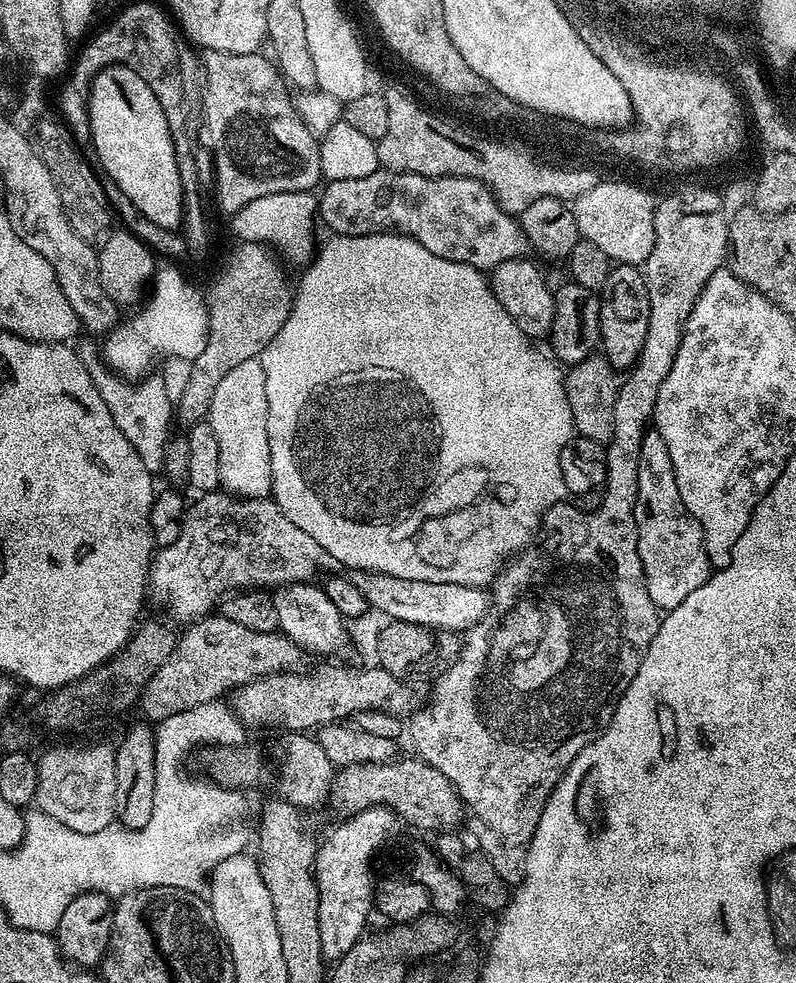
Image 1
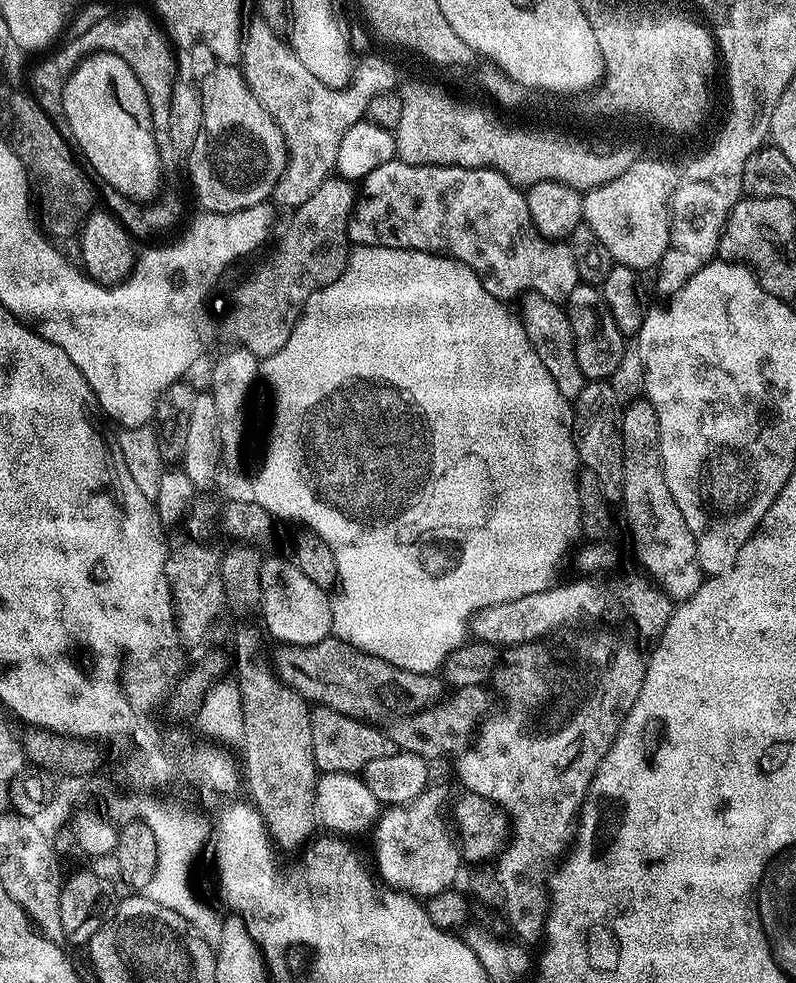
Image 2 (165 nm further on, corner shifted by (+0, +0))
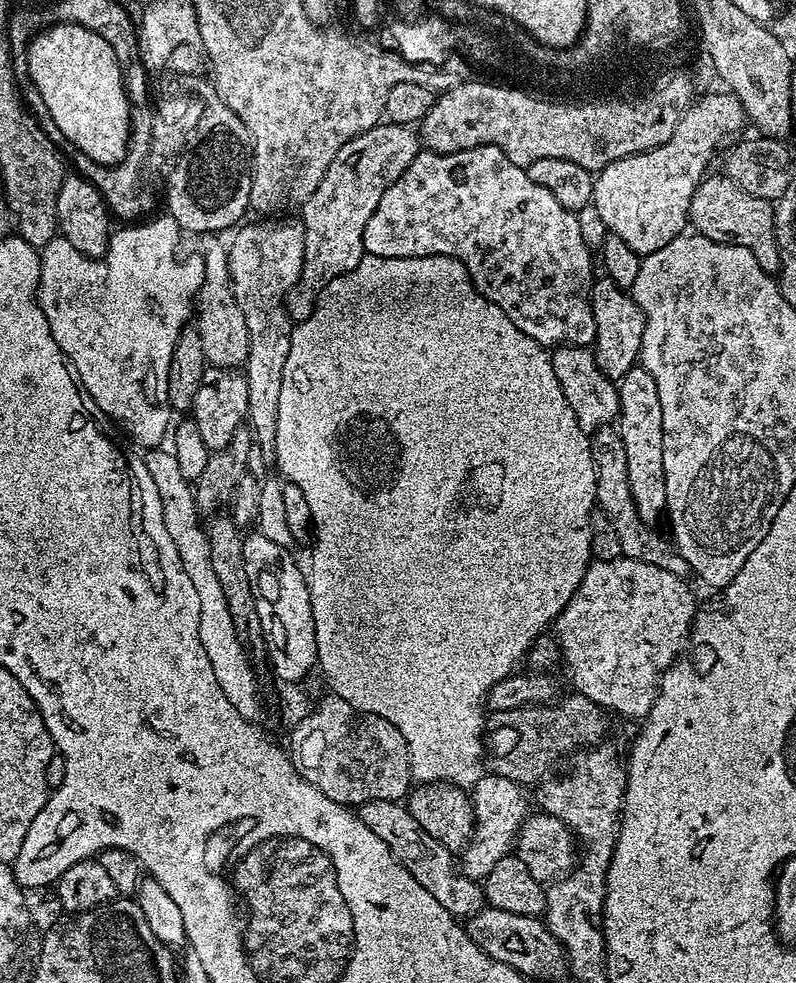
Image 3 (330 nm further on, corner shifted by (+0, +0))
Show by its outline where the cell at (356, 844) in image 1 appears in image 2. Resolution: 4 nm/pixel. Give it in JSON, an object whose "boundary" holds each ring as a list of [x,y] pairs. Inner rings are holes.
{"boundary":[[[425,791],[418,800],[410,804],[394,804],[387,807],[379,816],[372,832],[372,841],[380,851],[381,868],[395,881],[397,889],[412,890],[416,884],[416,860],[412,852],[420,852],[420,892],[424,898],[447,892],[457,883],[454,874],[454,850],[450,842],[453,833],[448,833],[449,821],[440,813],[440,800],[432,793]]]}

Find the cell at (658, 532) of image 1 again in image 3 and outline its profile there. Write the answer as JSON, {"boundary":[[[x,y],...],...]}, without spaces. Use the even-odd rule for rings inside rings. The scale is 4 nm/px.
{"boundary":[[[642,366],[632,368],[620,381],[620,415],[618,427],[622,446],[626,450],[626,474],[634,506],[649,526],[665,515],[664,471],[662,470],[662,402],[658,402],[658,386]]]}

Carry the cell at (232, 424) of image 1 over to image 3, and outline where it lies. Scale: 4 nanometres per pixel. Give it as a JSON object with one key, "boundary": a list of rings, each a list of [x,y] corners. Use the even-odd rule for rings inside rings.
{"boundary":[[[212,238],[204,248],[204,281],[194,301],[194,327],[202,340],[202,350],[209,365],[218,368],[239,369],[247,362],[250,350],[250,337],[246,321],[238,308],[232,289],[230,270],[228,269],[228,249],[220,245],[219,239]]]}

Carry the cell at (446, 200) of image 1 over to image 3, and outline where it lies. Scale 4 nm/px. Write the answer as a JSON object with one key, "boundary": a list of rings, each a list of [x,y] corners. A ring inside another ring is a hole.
{"boundary":[[[478,146],[470,150],[462,150],[454,154],[442,154],[441,152],[430,152],[421,150],[416,155],[414,162],[410,162],[410,166],[391,184],[386,190],[386,194],[382,194],[382,198],[378,202],[378,210],[374,210],[374,214],[370,214],[370,222],[366,222],[366,230],[364,231],[364,251],[369,256],[381,256],[382,258],[410,258],[411,256],[453,256],[455,260],[460,260],[466,266],[466,270],[472,275],[472,283],[481,289],[494,306],[498,306],[502,310],[502,314],[506,314],[506,318],[510,318],[510,322],[514,322],[514,326],[518,326],[518,330],[522,330],[522,334],[526,334],[530,338],[534,338],[534,342],[545,346],[588,346],[596,339],[596,327],[594,326],[594,314],[592,313],[592,285],[594,283],[594,275],[592,276],[592,256],[594,260],[593,249],[586,246],[586,242],[582,240],[581,227],[578,226],[577,213],[566,210],[566,206],[561,206],[554,199],[554,194],[550,194],[550,190],[546,190],[546,186],[538,186],[538,182],[532,181],[528,177],[527,171],[521,165],[510,162],[510,158],[506,158],[506,154],[502,154],[502,150],[498,150],[498,146]]]}

